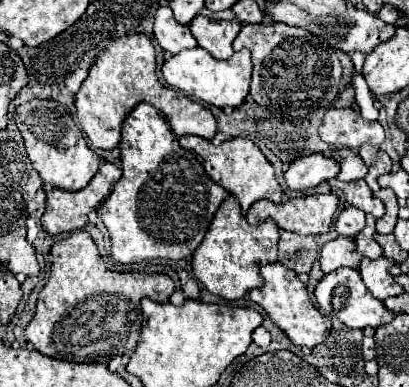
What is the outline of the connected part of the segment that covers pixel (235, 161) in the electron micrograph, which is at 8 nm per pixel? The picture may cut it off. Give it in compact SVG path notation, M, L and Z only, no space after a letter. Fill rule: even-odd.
M187 135L187 137L179 137L179 143L181 143L181 147L191 149L193 153L197 153L203 159L203 167L205 167L207 175L239 199L243 213L247 213L251 203L255 203L259 199L269 199L269 201L281 203L283 189L277 183L275 169L251 139L235 137L235 139L229 139L223 145L215 147L211 141L203 139L203 137Z

